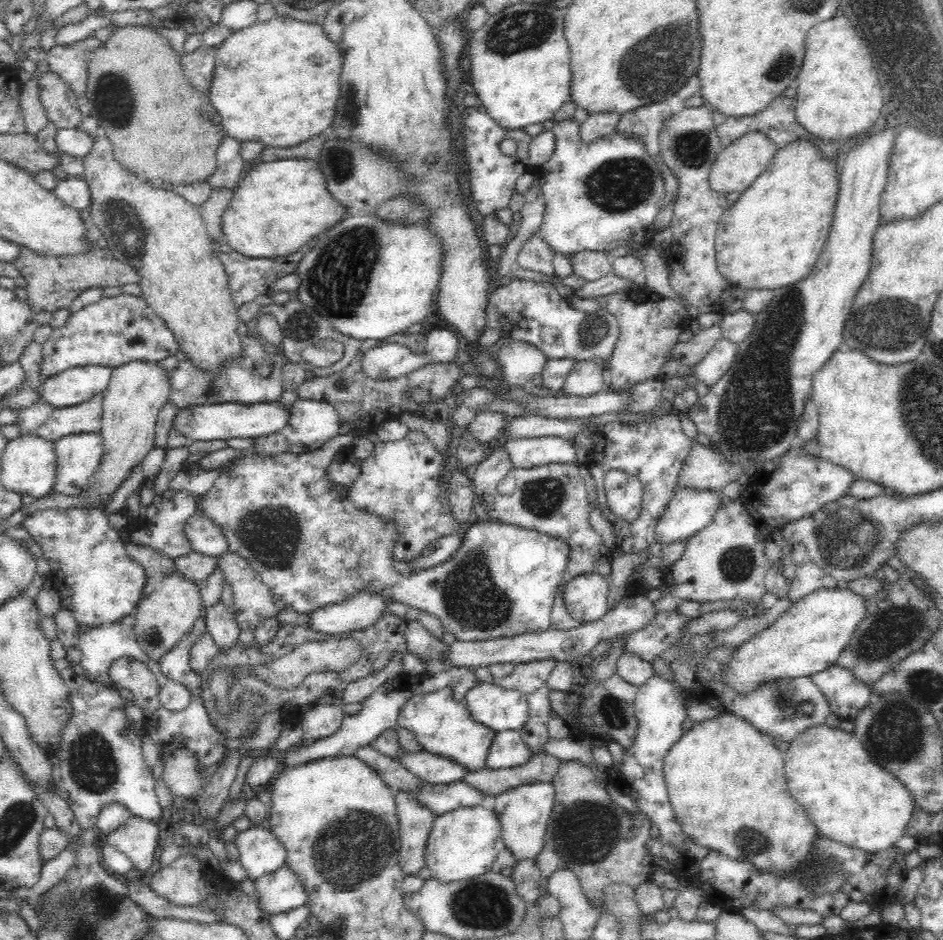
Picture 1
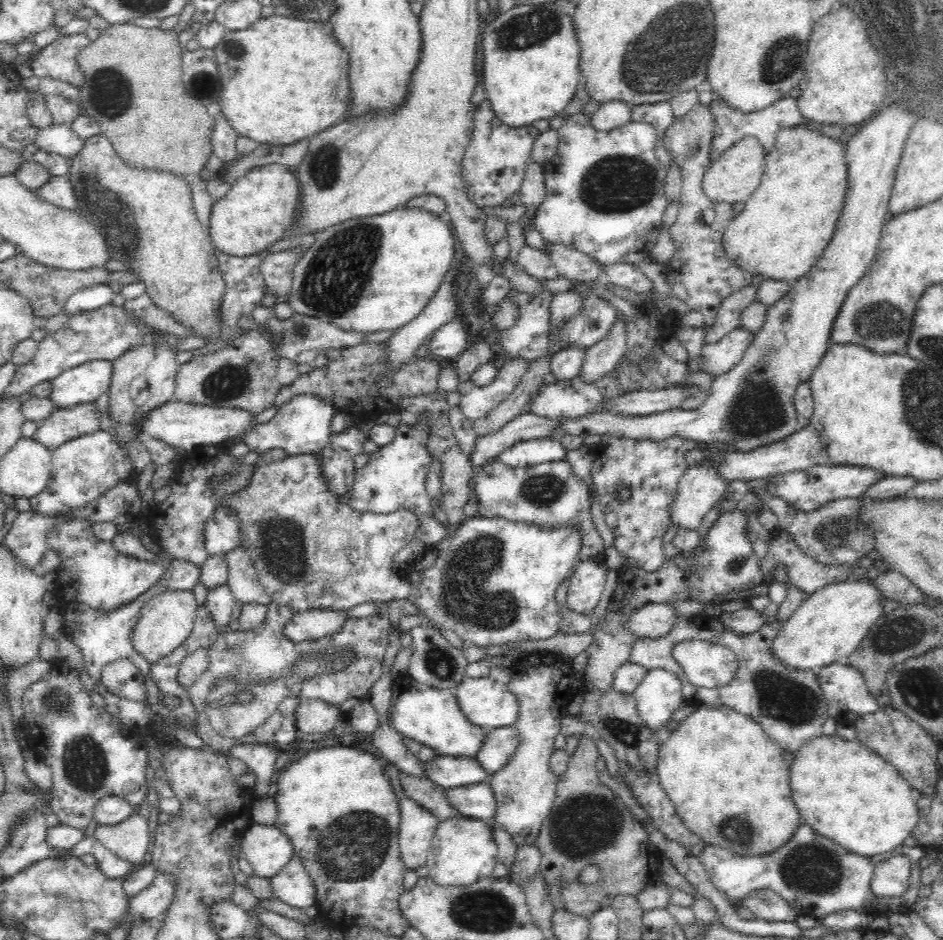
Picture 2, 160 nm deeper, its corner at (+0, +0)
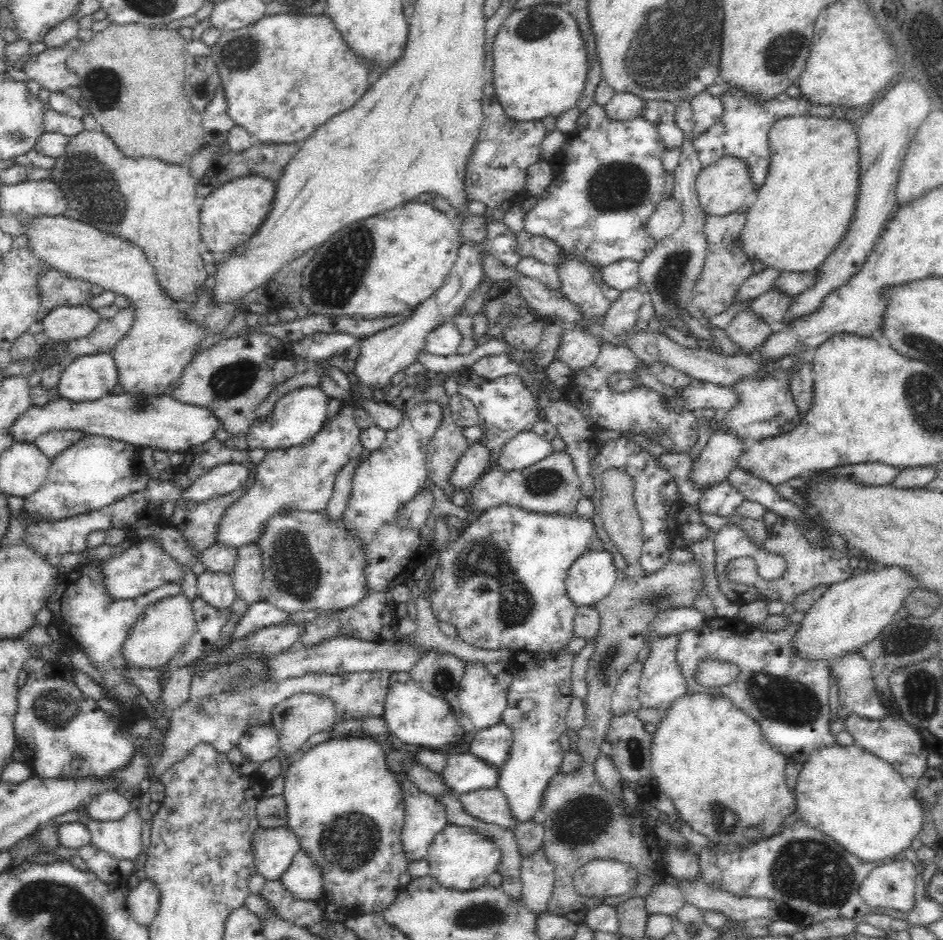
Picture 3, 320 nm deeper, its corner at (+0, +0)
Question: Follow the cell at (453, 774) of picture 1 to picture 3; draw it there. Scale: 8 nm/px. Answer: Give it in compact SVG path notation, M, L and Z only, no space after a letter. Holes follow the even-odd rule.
M469 751L468 754L448 755L448 766L441 778L452 794L460 796L476 790L496 788L500 769L484 762Z

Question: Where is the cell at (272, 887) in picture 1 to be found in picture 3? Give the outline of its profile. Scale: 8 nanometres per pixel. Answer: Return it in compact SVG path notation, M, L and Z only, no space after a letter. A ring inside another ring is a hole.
M300 849L296 853L281 880L296 899L320 902L324 896L322 870L305 850Z

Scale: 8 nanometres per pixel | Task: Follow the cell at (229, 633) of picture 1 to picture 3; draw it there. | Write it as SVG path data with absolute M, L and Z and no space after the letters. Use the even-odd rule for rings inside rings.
M204 569L196 578L197 592L210 606L218 610L228 608L237 598L231 573Z

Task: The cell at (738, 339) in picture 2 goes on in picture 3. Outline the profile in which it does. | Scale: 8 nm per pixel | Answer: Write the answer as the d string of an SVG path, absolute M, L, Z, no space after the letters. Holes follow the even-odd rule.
M750 308L740 310L724 330L738 347L738 354L743 355L754 353L774 332L771 326Z

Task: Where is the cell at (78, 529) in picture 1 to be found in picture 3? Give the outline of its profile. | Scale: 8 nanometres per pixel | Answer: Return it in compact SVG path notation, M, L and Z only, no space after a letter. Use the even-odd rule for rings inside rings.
M153 536L140 538L120 556L114 556L106 562L100 562L101 573L105 578L105 591L112 598L136 598L170 583L182 583L186 577L182 564L178 564L158 539Z

